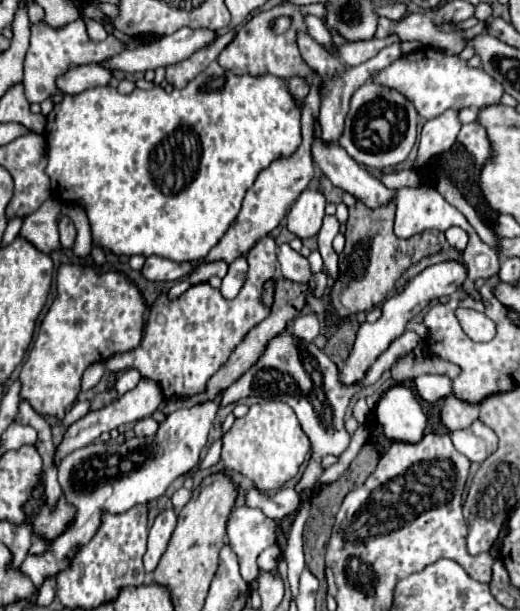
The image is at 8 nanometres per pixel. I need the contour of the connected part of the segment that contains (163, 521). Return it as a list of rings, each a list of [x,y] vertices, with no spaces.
[[[163,511],[153,527],[149,529],[149,543],[147,543],[147,553],[143,557],[143,563],[145,563],[145,569],[147,573],[153,573],[161,555],[167,551],[167,545],[169,545],[169,539],[173,535],[173,529],[177,525],[177,517],[173,511]]]

